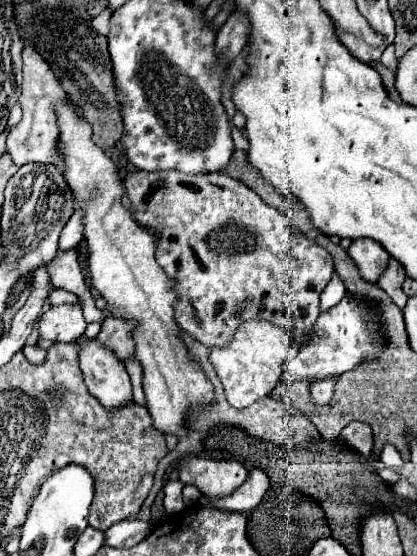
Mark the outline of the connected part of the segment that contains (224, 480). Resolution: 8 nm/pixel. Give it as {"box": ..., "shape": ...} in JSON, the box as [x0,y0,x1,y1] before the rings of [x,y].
{"box":[179,455,249,497],"shape":[[[187,455],[179,467],[179,479],[195,485],[207,497],[225,497],[241,487],[249,471],[237,461],[215,461]]]}

